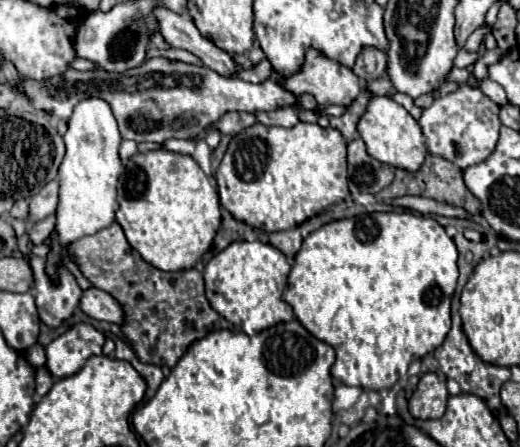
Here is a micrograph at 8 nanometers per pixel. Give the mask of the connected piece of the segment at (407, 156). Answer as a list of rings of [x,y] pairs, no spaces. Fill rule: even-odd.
[[[373,95],[369,99],[367,109],[365,109],[365,113],[361,115],[361,119],[357,123],[357,131],[359,131],[359,137],[365,141],[367,153],[371,157],[375,157],[377,161],[387,163],[391,167],[417,171],[417,167],[421,167],[421,163],[427,155],[419,123],[401,105],[397,105],[389,97]]]

